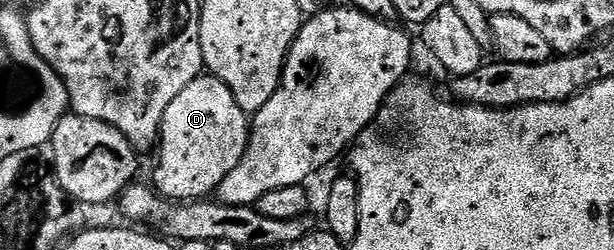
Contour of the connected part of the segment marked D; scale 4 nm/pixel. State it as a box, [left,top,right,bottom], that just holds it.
[152,73,250,201]

